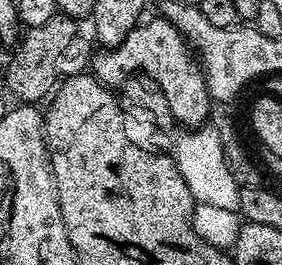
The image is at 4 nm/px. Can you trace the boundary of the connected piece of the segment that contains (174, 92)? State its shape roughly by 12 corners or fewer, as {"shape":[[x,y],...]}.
{"shape":[[149,19],[96,50],[90,74],[112,89],[146,77],[176,124],[208,122],[213,100],[196,52]]}

